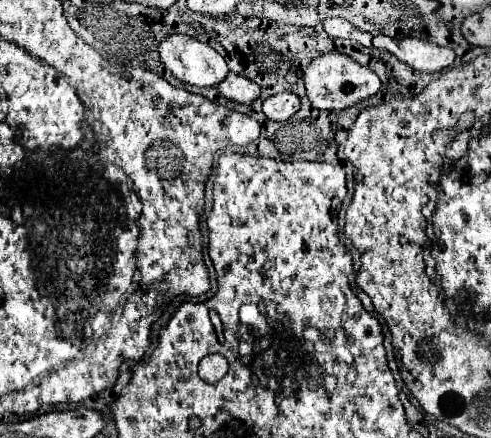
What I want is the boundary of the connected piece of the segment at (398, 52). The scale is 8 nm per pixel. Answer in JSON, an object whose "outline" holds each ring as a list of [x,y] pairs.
{"outline":[[[386,35],[374,37],[374,47],[384,49],[398,57],[400,61],[408,63],[412,69],[422,73],[436,73],[454,63],[454,51],[448,47],[440,47],[426,39],[416,41],[400,41]]]}

